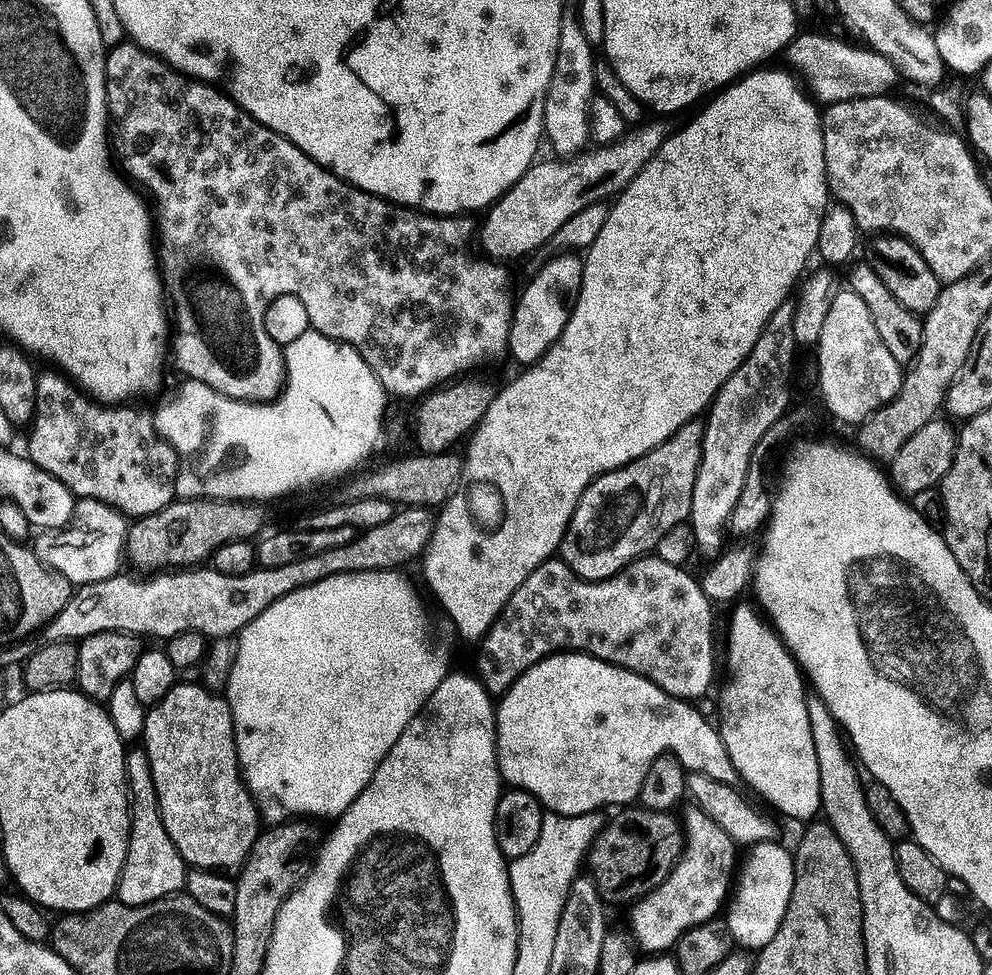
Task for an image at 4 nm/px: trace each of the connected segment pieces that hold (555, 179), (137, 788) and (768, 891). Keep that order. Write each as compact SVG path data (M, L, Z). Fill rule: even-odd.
M637 127L613 144L601 145L576 157L554 162L542 160L534 164L512 187L511 192L487 211L487 218L478 232L481 248L472 250L472 256L485 260L487 254L490 254L497 260L507 260L533 255L576 214L601 201L601 191L607 180L613 194L623 192L632 179L656 157L656 151L664 145L666 139L666 132L662 129L644 127Z
M143 750L129 751L128 787L132 801L132 841L128 844L128 861L120 875L119 903L131 908L141 908L181 895L188 883L190 865L178 850L162 822L162 810L158 802L158 790L154 786L154 774L150 770L148 753Z
M773 840L753 847L738 874L726 923L733 941L746 950L761 950L774 940L796 890L795 857L778 843Z

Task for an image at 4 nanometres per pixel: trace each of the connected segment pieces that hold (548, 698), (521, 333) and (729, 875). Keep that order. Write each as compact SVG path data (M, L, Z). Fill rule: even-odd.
M579 652L550 656L541 664L535 664L526 674L522 674L522 678L518 678L518 682L514 682L514 686L499 701L496 709L496 758L503 783L513 789L528 792L540 801L549 813L557 812L558 815L565 816L565 818L597 813L597 809L603 804L628 804L631 800L635 801L640 795L640 788L644 784L650 766L654 766L654 762L659 756L669 754L675 756L689 773L705 775L706 778L713 779L714 782L739 785L742 779L738 770L735 769L734 762L730 760L730 755L727 754L719 727L713 721L711 724L696 708L699 707L693 706L689 701L678 700L676 697L666 694L645 676L639 676L628 672L625 668L619 668L601 660L595 660L593 656L586 656Z
M557 254L536 276L527 281L528 289L515 301L508 350L520 366L538 363L562 338L572 317L572 309L582 290L584 260L576 254Z
M693 810L690 813L688 820L692 824L700 824L700 829L688 828L686 832L686 851L683 854L683 859L680 860L676 868L670 873L669 878L663 885L657 888L647 898L641 899L635 905L637 907L632 912L632 928L634 940L642 949L645 948L645 953L648 954L664 954L672 948L676 943L683 941L688 933L696 927L697 924L706 924L713 921L720 907L727 905L730 900L730 893L734 888L734 877L738 872L738 862L736 864L737 845L733 840L723 832L715 821L701 810Z

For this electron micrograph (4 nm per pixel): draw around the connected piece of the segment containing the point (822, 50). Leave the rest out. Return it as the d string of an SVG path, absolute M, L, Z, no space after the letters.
M800 34L788 45L786 57L788 56L790 63L796 64L795 71L803 77L806 84L808 79L807 87L811 95L821 105L831 106L851 100L888 96L891 93L896 78L898 80L898 69L879 53L873 50L865 51L852 44L843 44L840 40L831 40L828 36Z

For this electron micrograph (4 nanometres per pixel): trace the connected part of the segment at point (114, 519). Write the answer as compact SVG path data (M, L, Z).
M80 500L76 505L76 519L71 525L53 535L52 540L42 548L42 556L49 568L53 568L62 578L66 578L74 586L106 582L110 578L121 575L123 564L126 564L128 551L128 534L130 529L129 517L117 508L111 508L97 500Z

